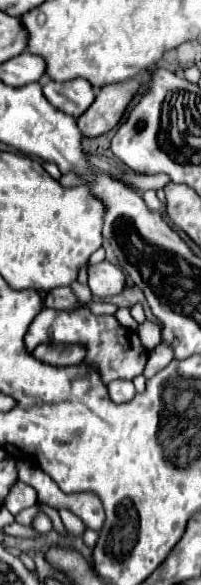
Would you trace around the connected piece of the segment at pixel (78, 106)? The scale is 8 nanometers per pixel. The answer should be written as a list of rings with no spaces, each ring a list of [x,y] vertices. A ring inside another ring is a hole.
[[[74,78],[68,82],[48,80],[44,84],[44,96],[48,98],[48,102],[54,108],[78,118],[80,114],[84,114],[88,110],[88,106],[94,102],[96,94],[94,94],[94,86],[88,80]]]

